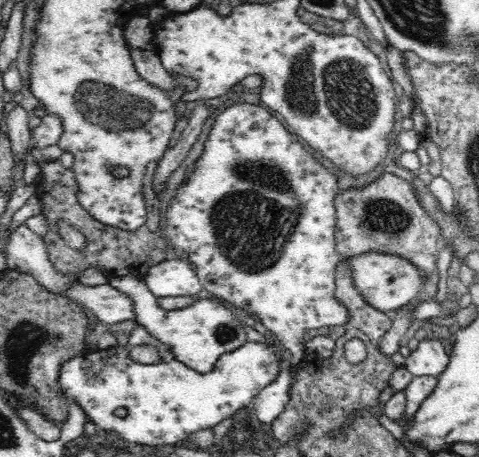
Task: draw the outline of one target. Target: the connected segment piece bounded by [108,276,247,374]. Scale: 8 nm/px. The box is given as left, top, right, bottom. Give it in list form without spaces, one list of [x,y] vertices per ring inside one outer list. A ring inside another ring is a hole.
[[[110,277],[108,283],[132,300],[135,323],[146,328],[154,339],[164,343],[172,351],[175,360],[198,374],[212,372],[223,354],[240,348],[247,341],[246,325],[230,310],[226,310],[225,304],[219,300],[198,299],[192,306],[168,311],[157,304],[157,298],[148,289],[144,278]]]

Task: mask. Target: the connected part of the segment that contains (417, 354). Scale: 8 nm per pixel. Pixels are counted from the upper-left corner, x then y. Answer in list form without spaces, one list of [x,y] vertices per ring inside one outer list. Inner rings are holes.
[[[433,337],[420,340],[416,349],[405,359],[404,368],[413,376],[437,377],[445,370],[449,362],[449,356],[444,351],[444,347]]]

